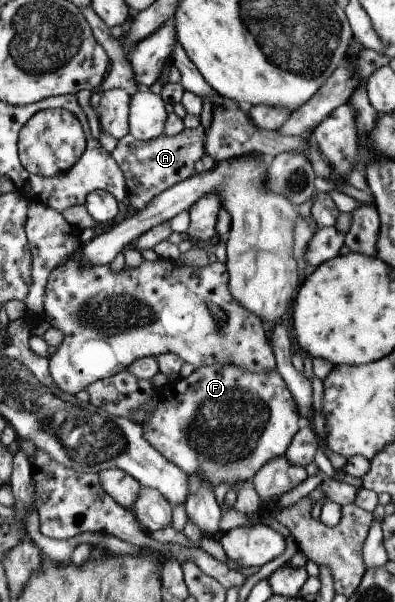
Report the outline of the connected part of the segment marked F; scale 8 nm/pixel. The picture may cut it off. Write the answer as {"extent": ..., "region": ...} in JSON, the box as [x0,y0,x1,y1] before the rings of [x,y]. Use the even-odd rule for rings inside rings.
{"extent":[140,365,301,487],"region":[[[209,365],[201,368],[194,368],[188,378],[175,377],[174,381],[168,381],[165,385],[157,391],[157,404],[153,413],[146,422],[140,424],[143,439],[151,448],[161,455],[166,461],[181,469],[186,475],[201,475],[203,479],[207,479],[211,483],[211,487],[215,487],[220,483],[227,483],[228,485],[237,484],[240,481],[252,480],[253,475],[263,467],[267,462],[271,461],[273,457],[281,457],[285,454],[287,447],[289,447],[293,435],[297,433],[301,427],[299,426],[299,416],[297,415],[297,407],[285,387],[283,379],[279,376],[276,370],[269,371],[269,373],[251,373],[245,371],[241,367],[235,365]]]}

